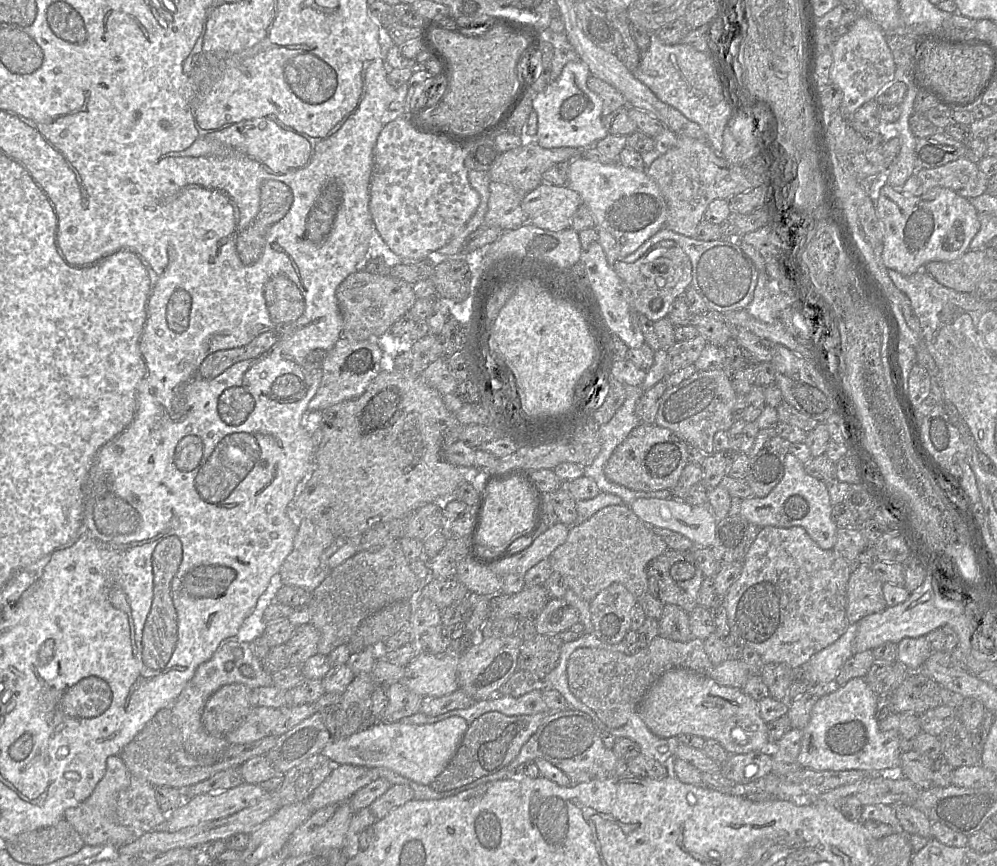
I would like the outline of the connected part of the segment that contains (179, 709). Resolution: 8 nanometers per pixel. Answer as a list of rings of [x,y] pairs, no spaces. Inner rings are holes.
[[[248,642],[220,644],[213,656],[200,664],[178,698],[171,705],[172,713],[182,733],[184,748],[199,764],[212,764],[218,760],[230,743],[225,737],[214,737],[207,733],[201,723],[204,706],[209,697],[222,686],[244,684],[250,689],[273,685],[272,674],[267,673]]]

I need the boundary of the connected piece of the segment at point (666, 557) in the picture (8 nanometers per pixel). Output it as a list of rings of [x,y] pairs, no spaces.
[[[667,549],[648,564],[648,592],[664,605],[675,605],[690,613],[699,605],[699,592],[705,578],[693,551]]]

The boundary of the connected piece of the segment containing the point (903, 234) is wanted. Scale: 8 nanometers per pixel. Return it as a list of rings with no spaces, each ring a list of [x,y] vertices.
[[[885,184],[880,189],[875,210],[877,218],[882,223],[882,262],[887,269],[902,275],[912,275],[931,261],[948,262],[959,258],[968,251],[970,242],[980,229],[977,211],[969,199],[943,187],[933,187],[921,196],[906,197],[901,193],[901,188]]]

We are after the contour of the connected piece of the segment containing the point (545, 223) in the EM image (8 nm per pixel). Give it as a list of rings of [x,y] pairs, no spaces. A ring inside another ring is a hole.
[[[542,183],[527,193],[521,202],[530,224],[553,232],[570,228],[572,218],[581,204],[580,195],[567,185]]]

